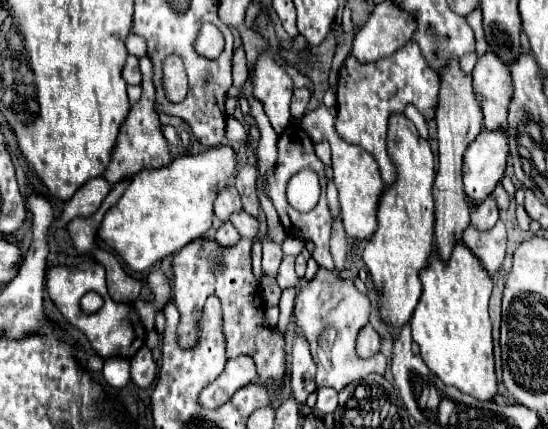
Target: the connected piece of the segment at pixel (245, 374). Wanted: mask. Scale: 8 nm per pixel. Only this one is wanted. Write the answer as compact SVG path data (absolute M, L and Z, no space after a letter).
M249 356L229 358L223 372L201 392L199 404L207 410L215 410L223 402L227 402L239 388L251 384L255 378L257 378L257 370L253 358Z

